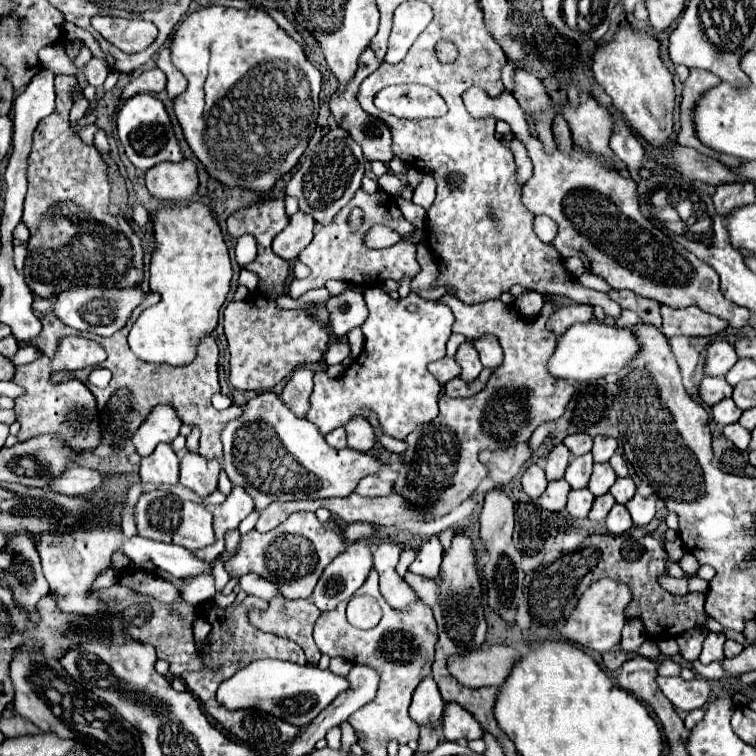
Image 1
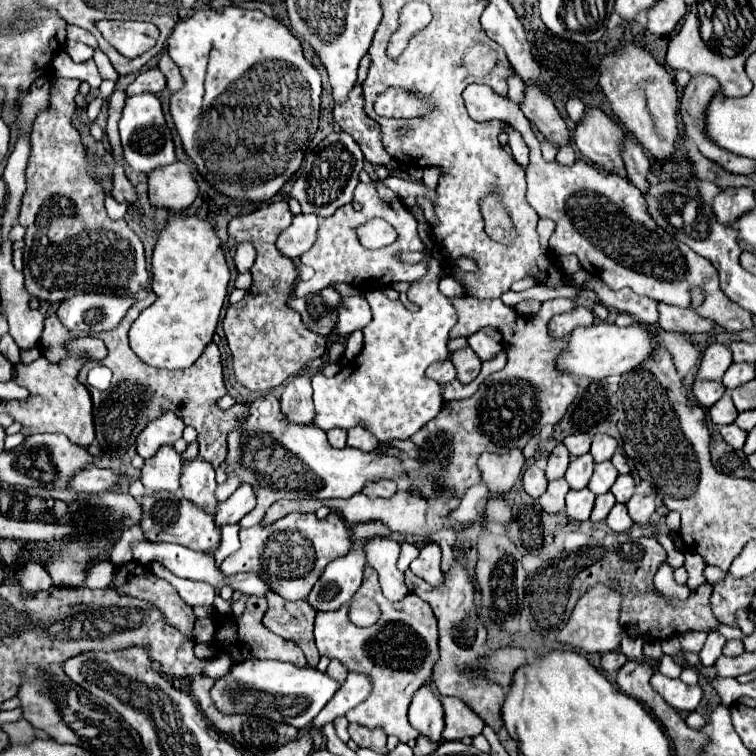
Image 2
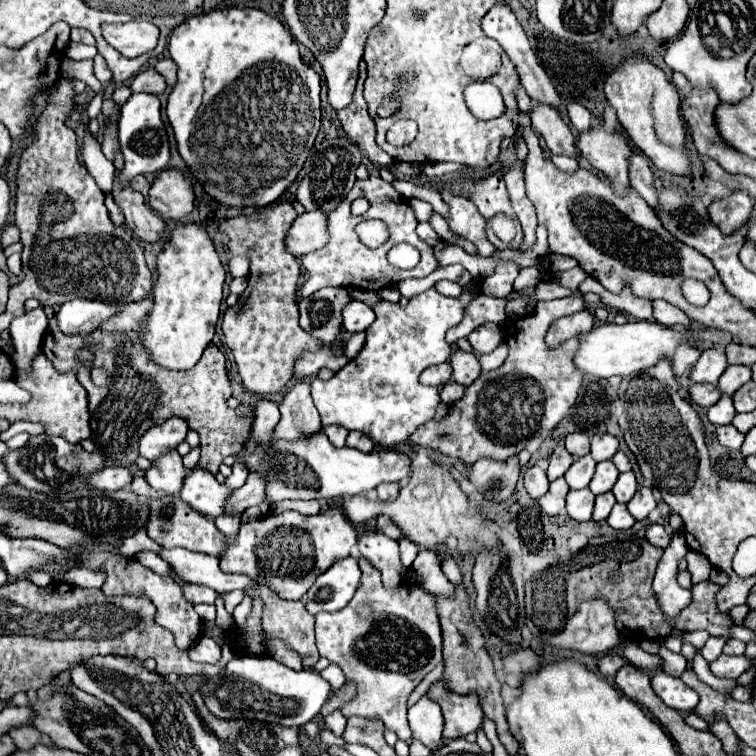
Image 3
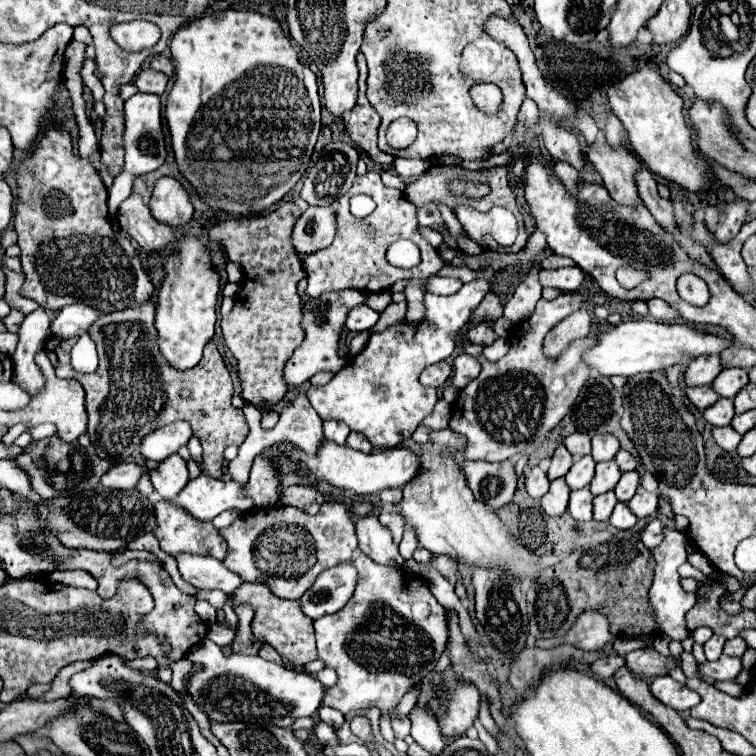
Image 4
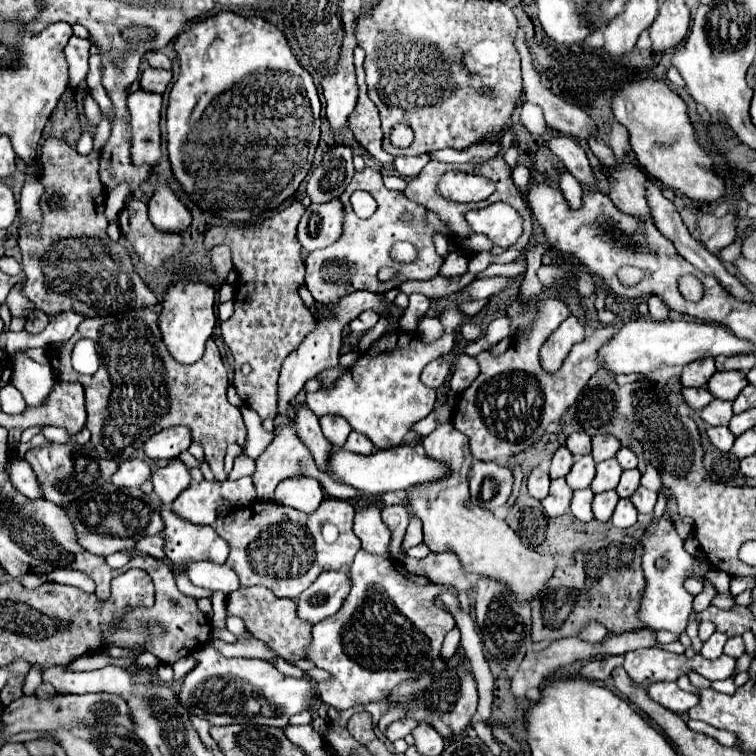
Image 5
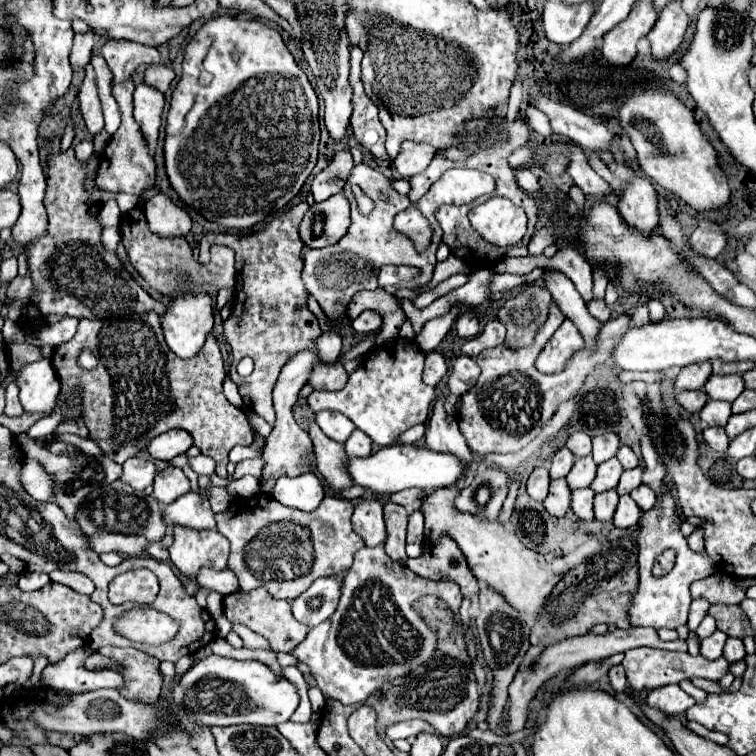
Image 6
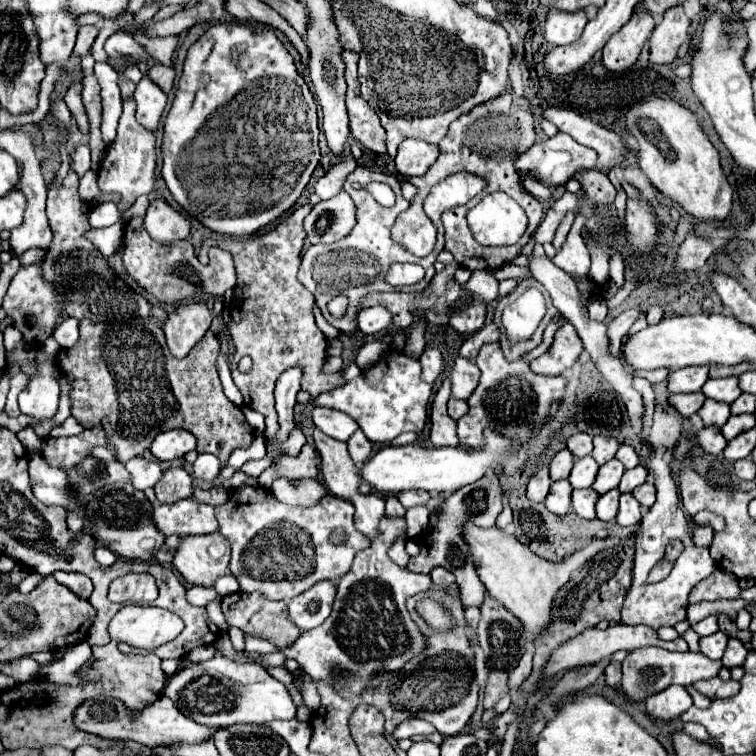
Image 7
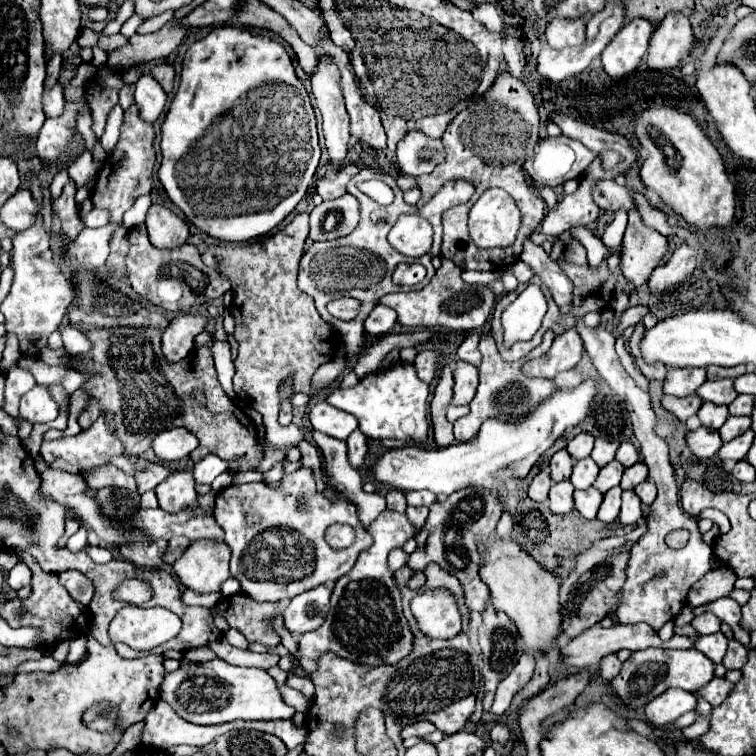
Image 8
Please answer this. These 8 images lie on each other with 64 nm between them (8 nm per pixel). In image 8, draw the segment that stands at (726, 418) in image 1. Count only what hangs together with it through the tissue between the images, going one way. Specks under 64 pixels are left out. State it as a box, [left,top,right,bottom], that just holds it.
[698,402,728,430]

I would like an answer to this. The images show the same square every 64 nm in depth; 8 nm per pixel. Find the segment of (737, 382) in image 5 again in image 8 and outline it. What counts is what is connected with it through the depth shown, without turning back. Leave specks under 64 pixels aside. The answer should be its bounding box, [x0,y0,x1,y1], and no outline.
[696,378,738,404]

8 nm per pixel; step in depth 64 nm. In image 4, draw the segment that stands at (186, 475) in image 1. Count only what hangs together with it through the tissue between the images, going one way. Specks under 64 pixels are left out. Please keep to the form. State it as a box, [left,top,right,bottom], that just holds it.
[176,474,254,522]

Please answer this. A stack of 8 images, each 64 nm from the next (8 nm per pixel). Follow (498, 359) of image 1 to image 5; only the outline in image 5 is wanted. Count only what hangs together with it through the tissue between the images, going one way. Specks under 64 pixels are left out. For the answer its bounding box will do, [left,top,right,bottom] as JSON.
[460,322,482,340]

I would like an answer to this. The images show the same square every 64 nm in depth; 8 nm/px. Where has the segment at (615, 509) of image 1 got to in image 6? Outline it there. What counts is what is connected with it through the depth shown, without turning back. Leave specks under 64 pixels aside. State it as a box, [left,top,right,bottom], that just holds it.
[614,494,640,528]

